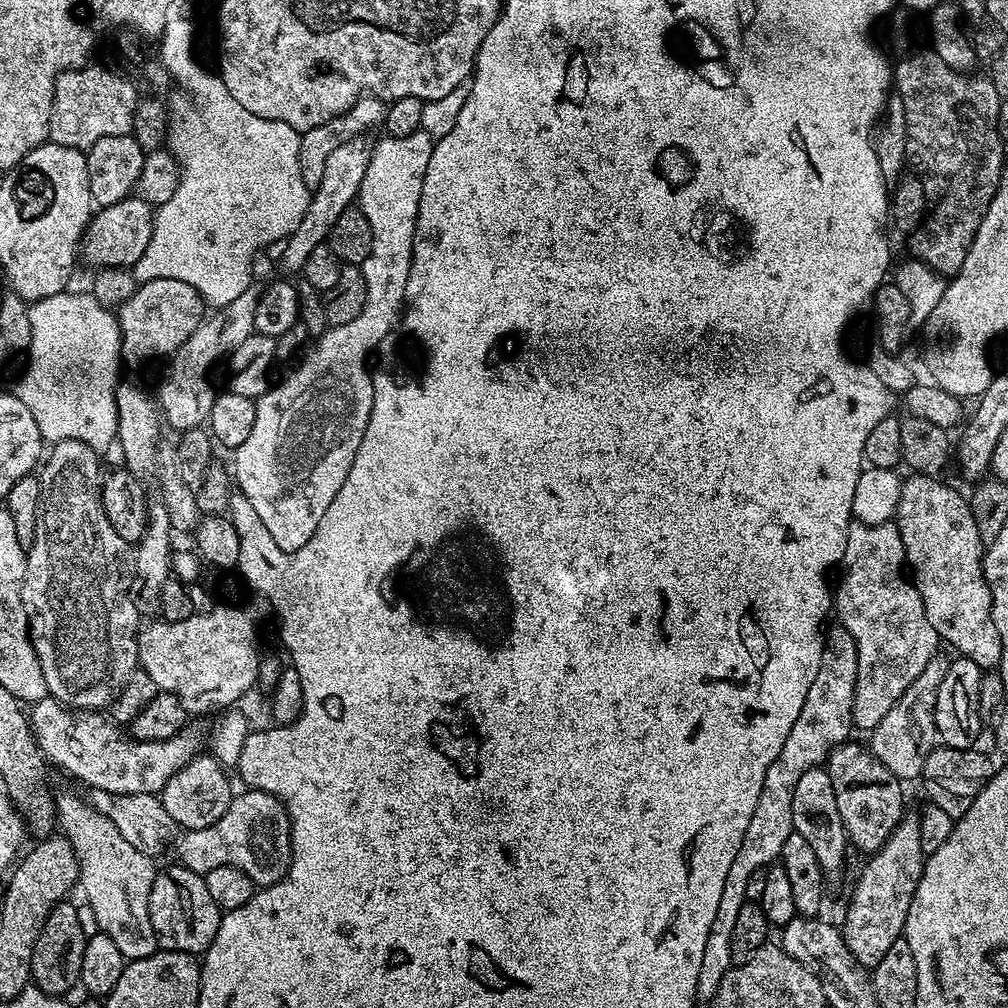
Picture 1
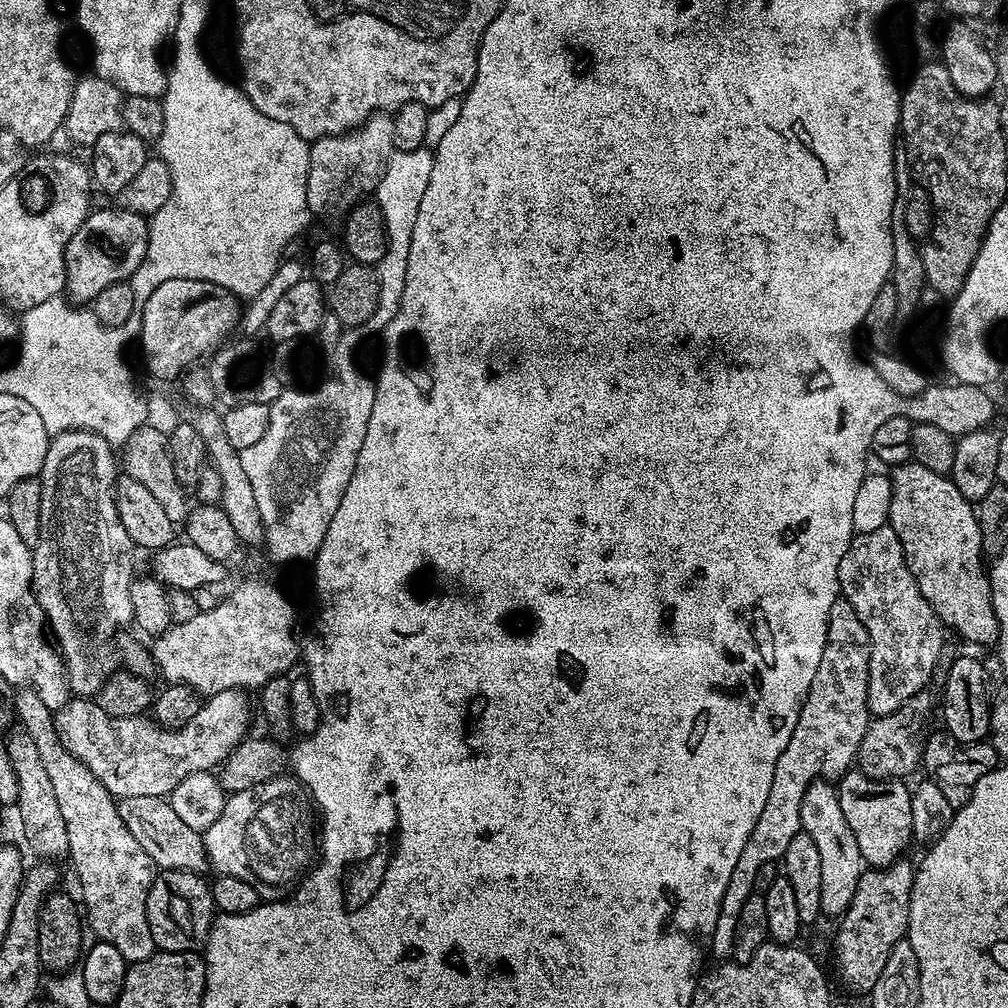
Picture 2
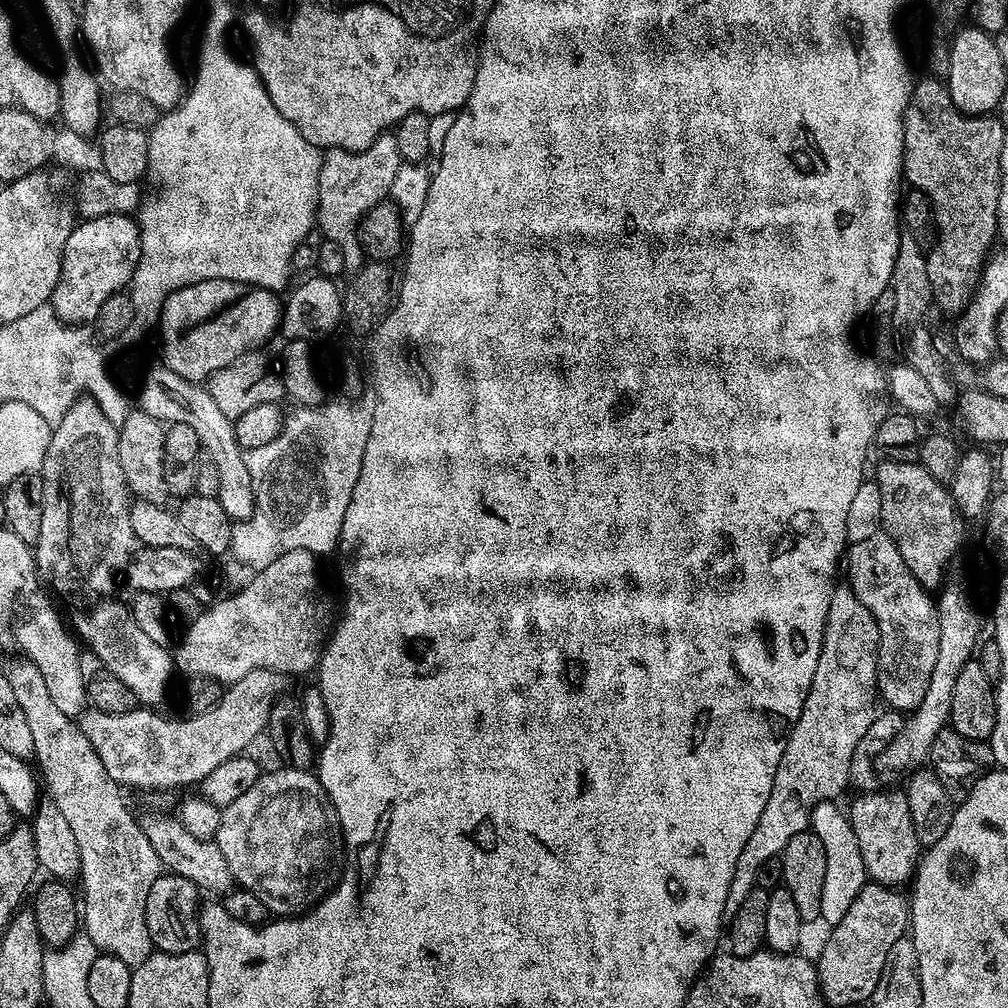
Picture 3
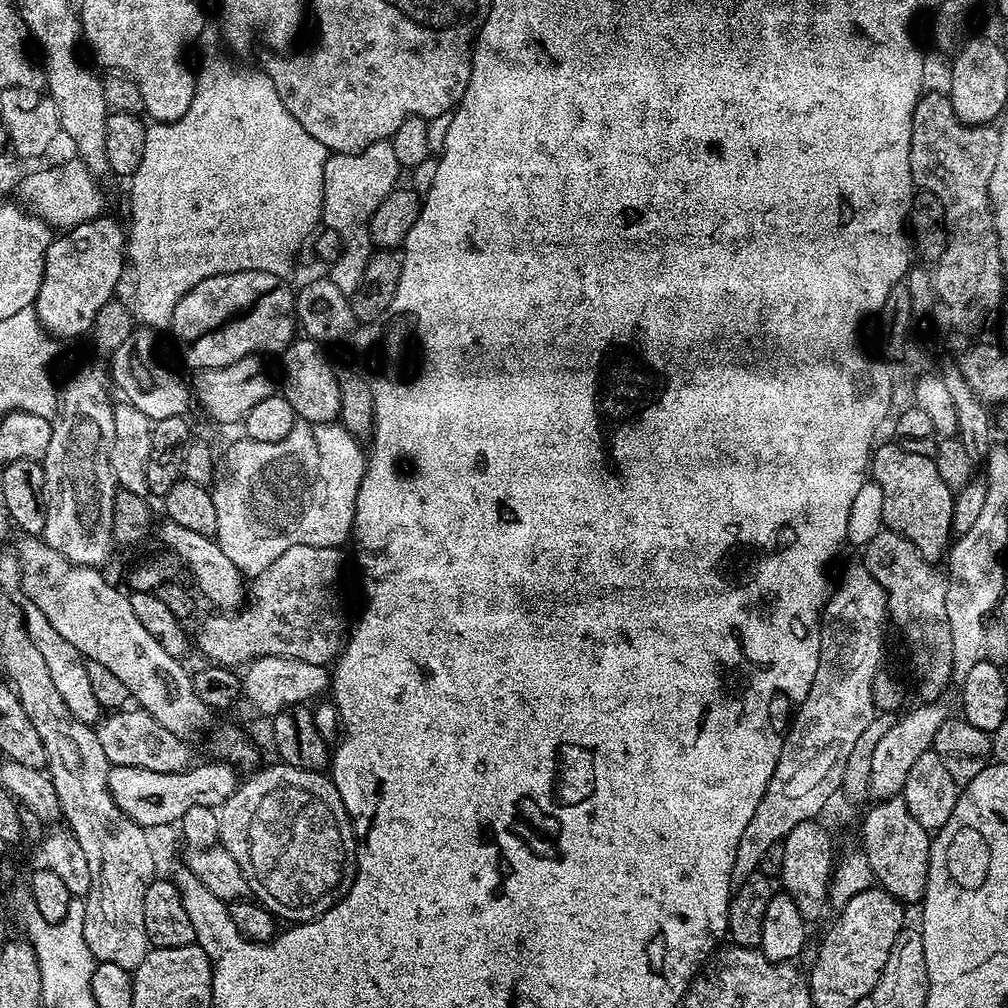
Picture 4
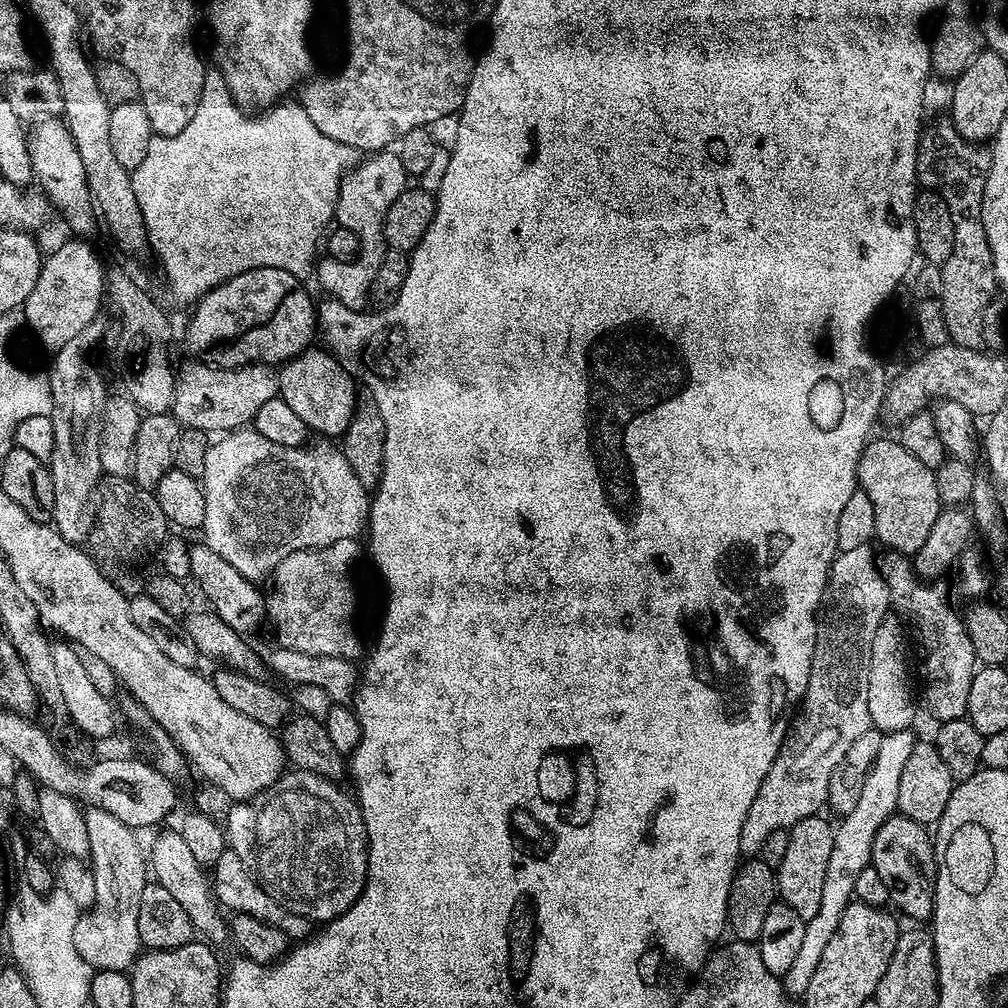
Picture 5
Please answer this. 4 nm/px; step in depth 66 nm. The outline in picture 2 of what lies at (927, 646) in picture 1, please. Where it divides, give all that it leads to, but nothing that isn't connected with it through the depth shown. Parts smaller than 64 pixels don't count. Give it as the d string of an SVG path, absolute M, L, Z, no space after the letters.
M876 584L876 592L860 588L848 599L866 626L870 638L870 670L868 671L868 711L873 717L898 710L914 694L929 687L928 679L936 672L940 651L944 648L946 629L934 614L930 602L922 598L915 584Z

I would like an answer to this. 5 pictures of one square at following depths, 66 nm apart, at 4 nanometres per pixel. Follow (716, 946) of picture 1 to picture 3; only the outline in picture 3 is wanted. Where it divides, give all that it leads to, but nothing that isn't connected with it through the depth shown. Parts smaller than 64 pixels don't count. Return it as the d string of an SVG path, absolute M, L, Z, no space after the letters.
M837 587L830 598L828 616L824 619L824 641L814 682L806 694L806 702L802 706L798 722L788 733L786 750L782 754L782 762L778 762L778 774L774 774L774 790L770 790L766 810L762 810L762 818L758 818L758 826L754 826L754 834L750 834L746 846L742 846L742 854L738 854L738 866L734 866L734 878L730 878L730 890L726 894L725 917L730 918L738 914L738 906L742 906L746 894L750 894L750 890L757 887L756 875L762 862L781 855L790 838L794 838L794 834L809 831L812 808L822 800L838 797L836 795L844 787L849 787L848 775L854 750L858 742L862 742L862 734L870 730L872 720L878 715L876 660L879 656L880 631L871 610L862 604L850 587Z

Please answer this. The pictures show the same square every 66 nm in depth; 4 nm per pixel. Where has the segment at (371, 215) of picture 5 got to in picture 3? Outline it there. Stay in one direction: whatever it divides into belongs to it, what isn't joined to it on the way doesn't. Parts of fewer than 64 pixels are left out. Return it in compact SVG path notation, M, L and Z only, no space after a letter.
M381 134L369 148L363 148L361 152L351 152L346 148L333 148L323 153L318 174L318 190L316 191L316 223L319 231L324 231L323 235L327 239L338 242L338 246L342 250L345 269L349 273L356 272L366 260L358 235L360 221L375 204L381 203L389 195L401 163L396 138L392 134Z

